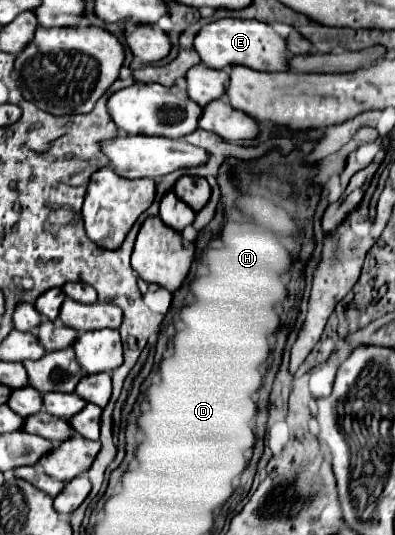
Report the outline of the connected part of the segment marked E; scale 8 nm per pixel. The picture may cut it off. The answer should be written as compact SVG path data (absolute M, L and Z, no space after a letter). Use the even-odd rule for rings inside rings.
M218 19L202 27L196 35L194 47L202 63L210 69L224 69L232 65L244 65L256 71L290 71L290 57L286 51L286 41L266 23L256 19Z

